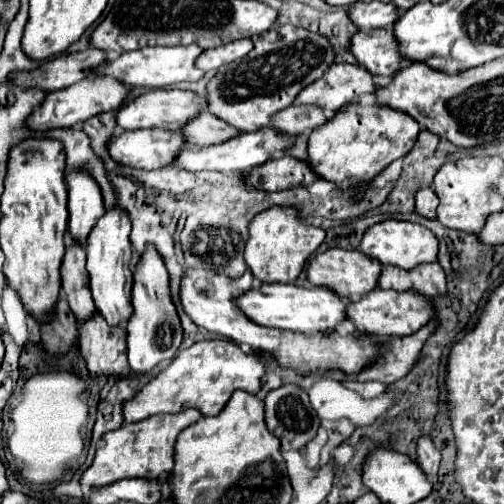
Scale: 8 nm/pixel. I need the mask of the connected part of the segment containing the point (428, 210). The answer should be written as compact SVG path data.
M429 187L429 189L419 189L417 195L415 195L415 213L427 217L427 219L435 219L437 209L439 205L439 199L435 195L435 191Z

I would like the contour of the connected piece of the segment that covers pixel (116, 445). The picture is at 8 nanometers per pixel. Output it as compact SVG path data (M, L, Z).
M185 409L177 415L153 415L139 423L121 425L117 431L103 435L103 447L97 449L91 467L83 473L83 487L105 487L121 479L161 479L173 467L173 445L177 435L201 417L199 409Z

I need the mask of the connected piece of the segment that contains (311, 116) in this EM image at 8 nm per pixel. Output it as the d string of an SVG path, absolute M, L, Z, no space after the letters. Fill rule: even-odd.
M291 105L289 109L283 109L273 117L271 127L283 135L297 137L297 135L307 135L313 129L321 127L325 123L323 111L317 105Z

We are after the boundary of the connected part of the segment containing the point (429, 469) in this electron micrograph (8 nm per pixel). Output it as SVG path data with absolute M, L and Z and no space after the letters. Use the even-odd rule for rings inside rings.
M425 435L419 437L419 441L417 441L417 463L429 479L433 479L437 475L437 469L441 463L441 453L433 445L433 441Z

